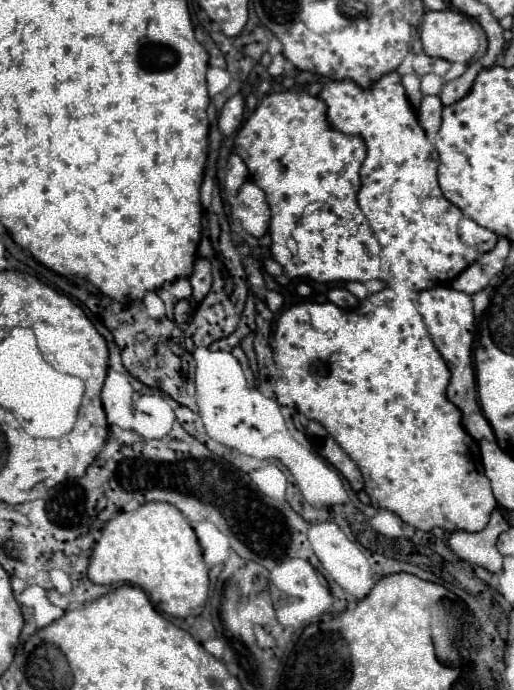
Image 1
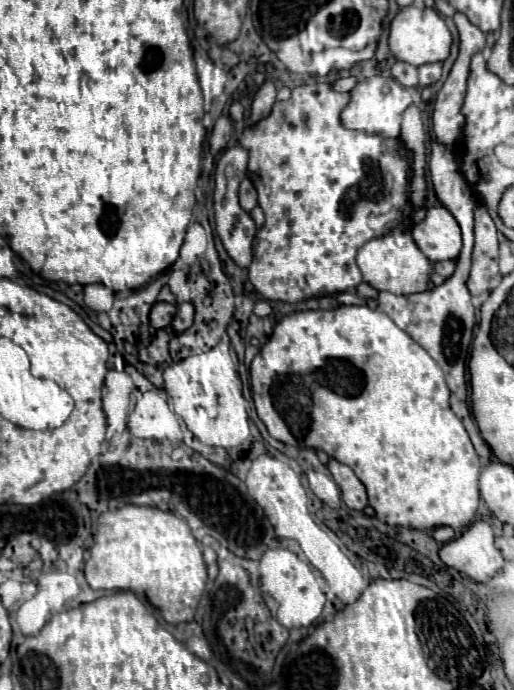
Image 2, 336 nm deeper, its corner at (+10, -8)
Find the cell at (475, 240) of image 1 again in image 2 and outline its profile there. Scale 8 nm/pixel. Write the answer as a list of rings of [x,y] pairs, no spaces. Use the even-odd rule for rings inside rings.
[[[444,207],[426,209],[424,221],[412,227],[412,239],[430,261],[456,259],[462,249],[462,235],[456,219]]]

